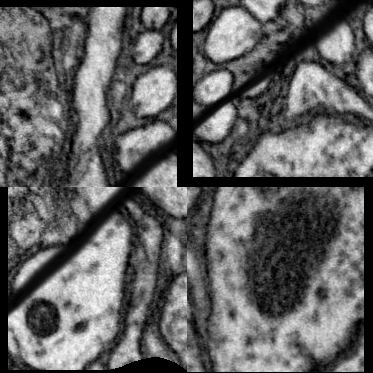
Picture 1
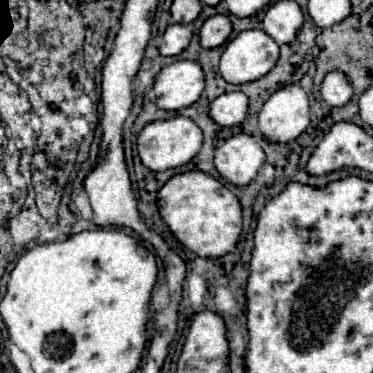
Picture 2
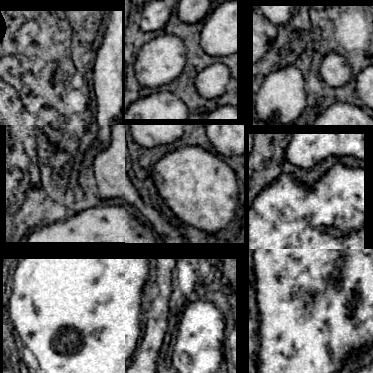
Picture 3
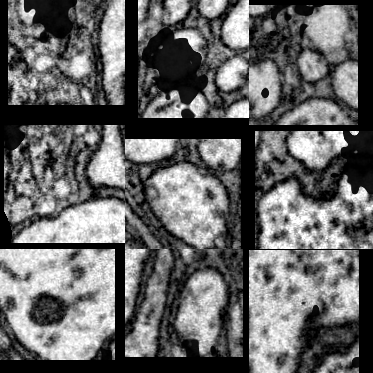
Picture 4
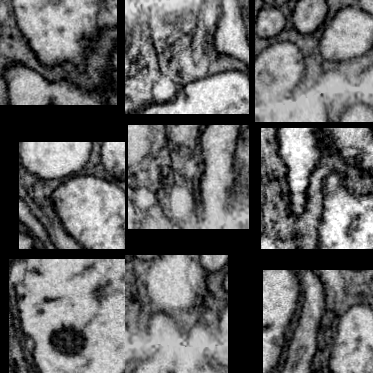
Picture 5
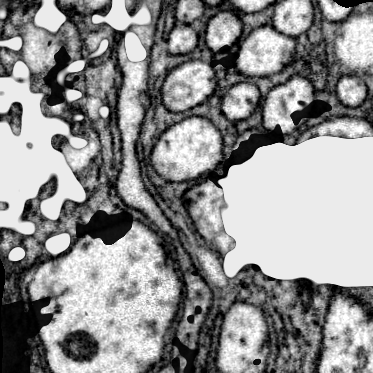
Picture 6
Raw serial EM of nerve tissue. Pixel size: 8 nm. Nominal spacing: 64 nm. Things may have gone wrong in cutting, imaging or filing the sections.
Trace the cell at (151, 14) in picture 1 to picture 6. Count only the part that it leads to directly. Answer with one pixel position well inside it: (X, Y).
(190, 7)

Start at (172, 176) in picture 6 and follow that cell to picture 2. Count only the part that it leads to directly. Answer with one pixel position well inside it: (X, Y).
(162, 145)

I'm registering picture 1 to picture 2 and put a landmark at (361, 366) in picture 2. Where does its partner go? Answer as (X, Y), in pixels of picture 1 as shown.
(333, 324)

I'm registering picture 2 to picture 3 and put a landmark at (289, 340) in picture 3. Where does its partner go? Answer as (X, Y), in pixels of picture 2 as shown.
(283, 366)

